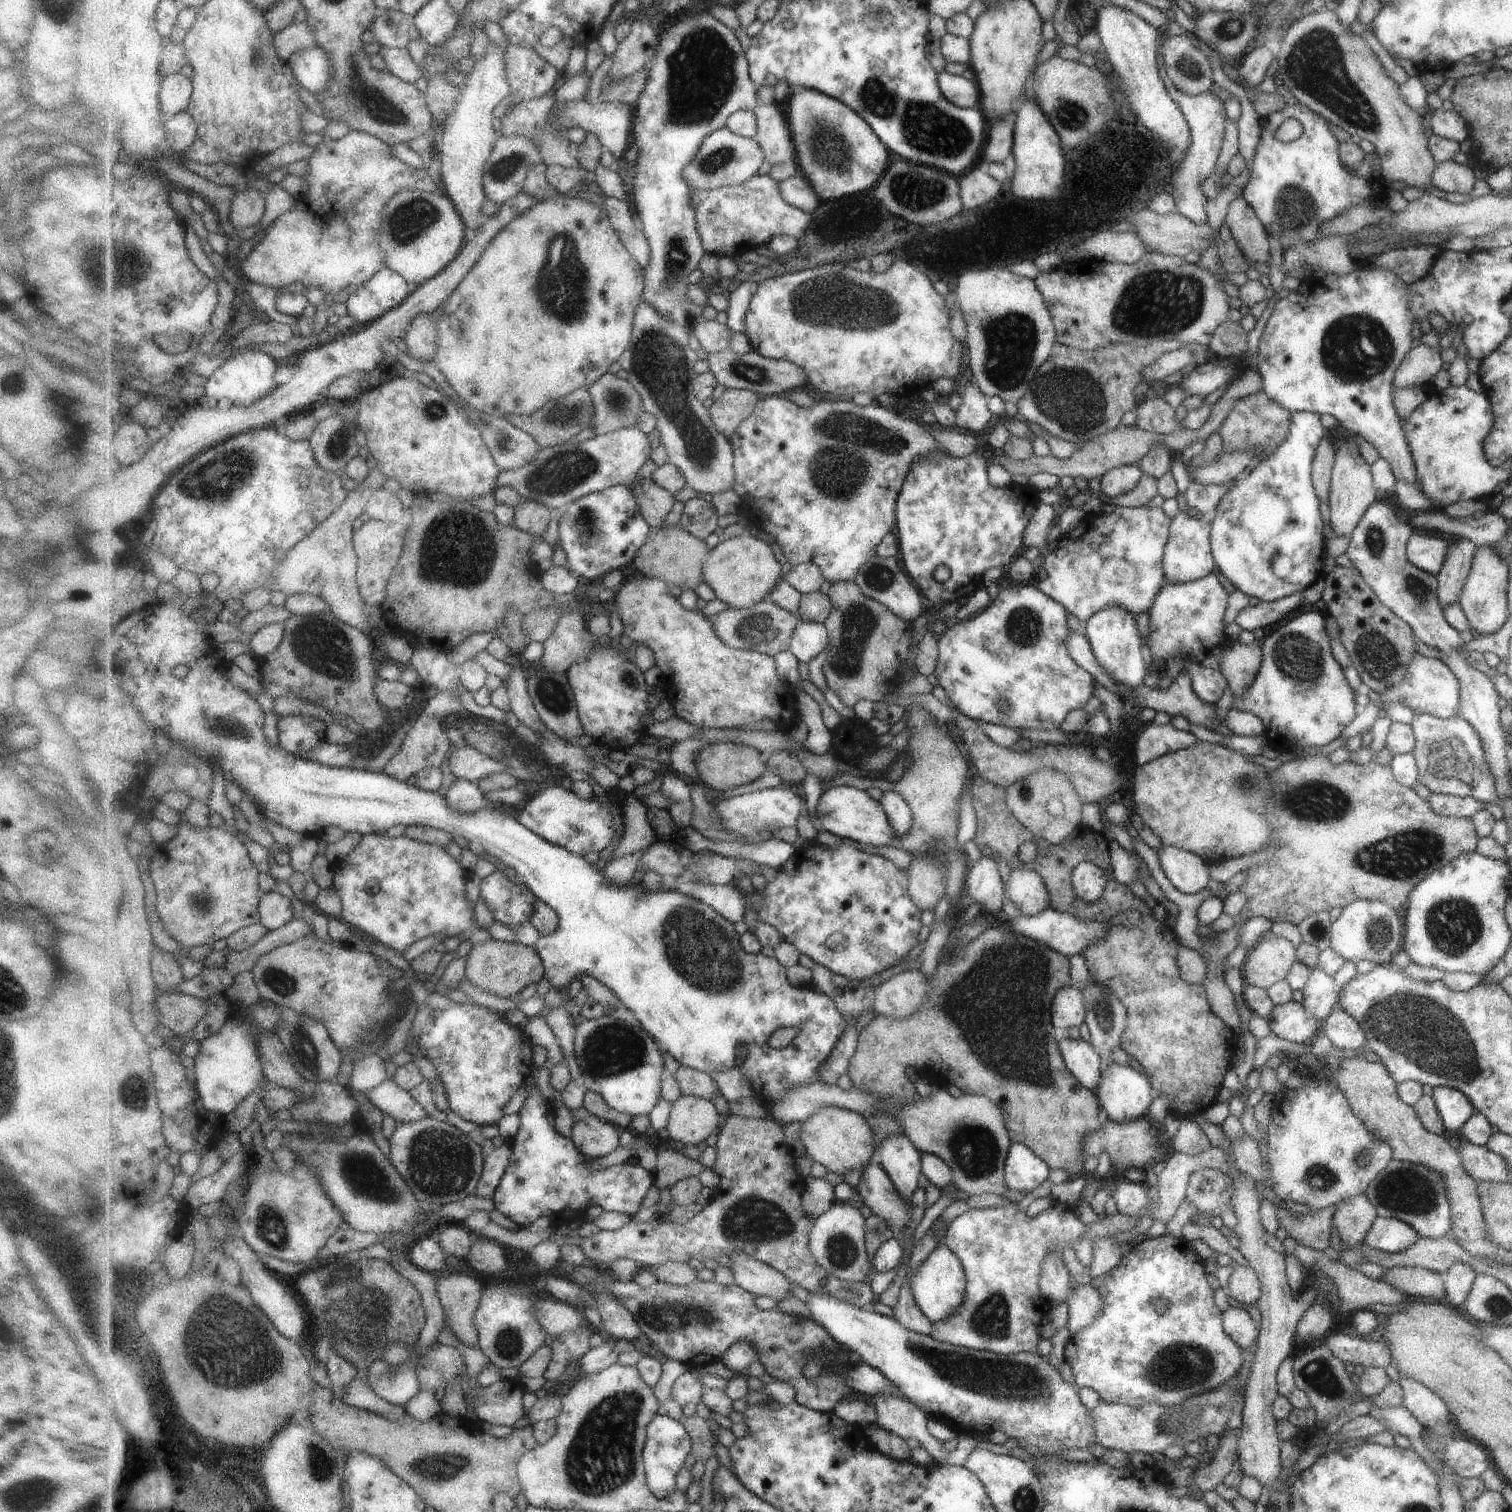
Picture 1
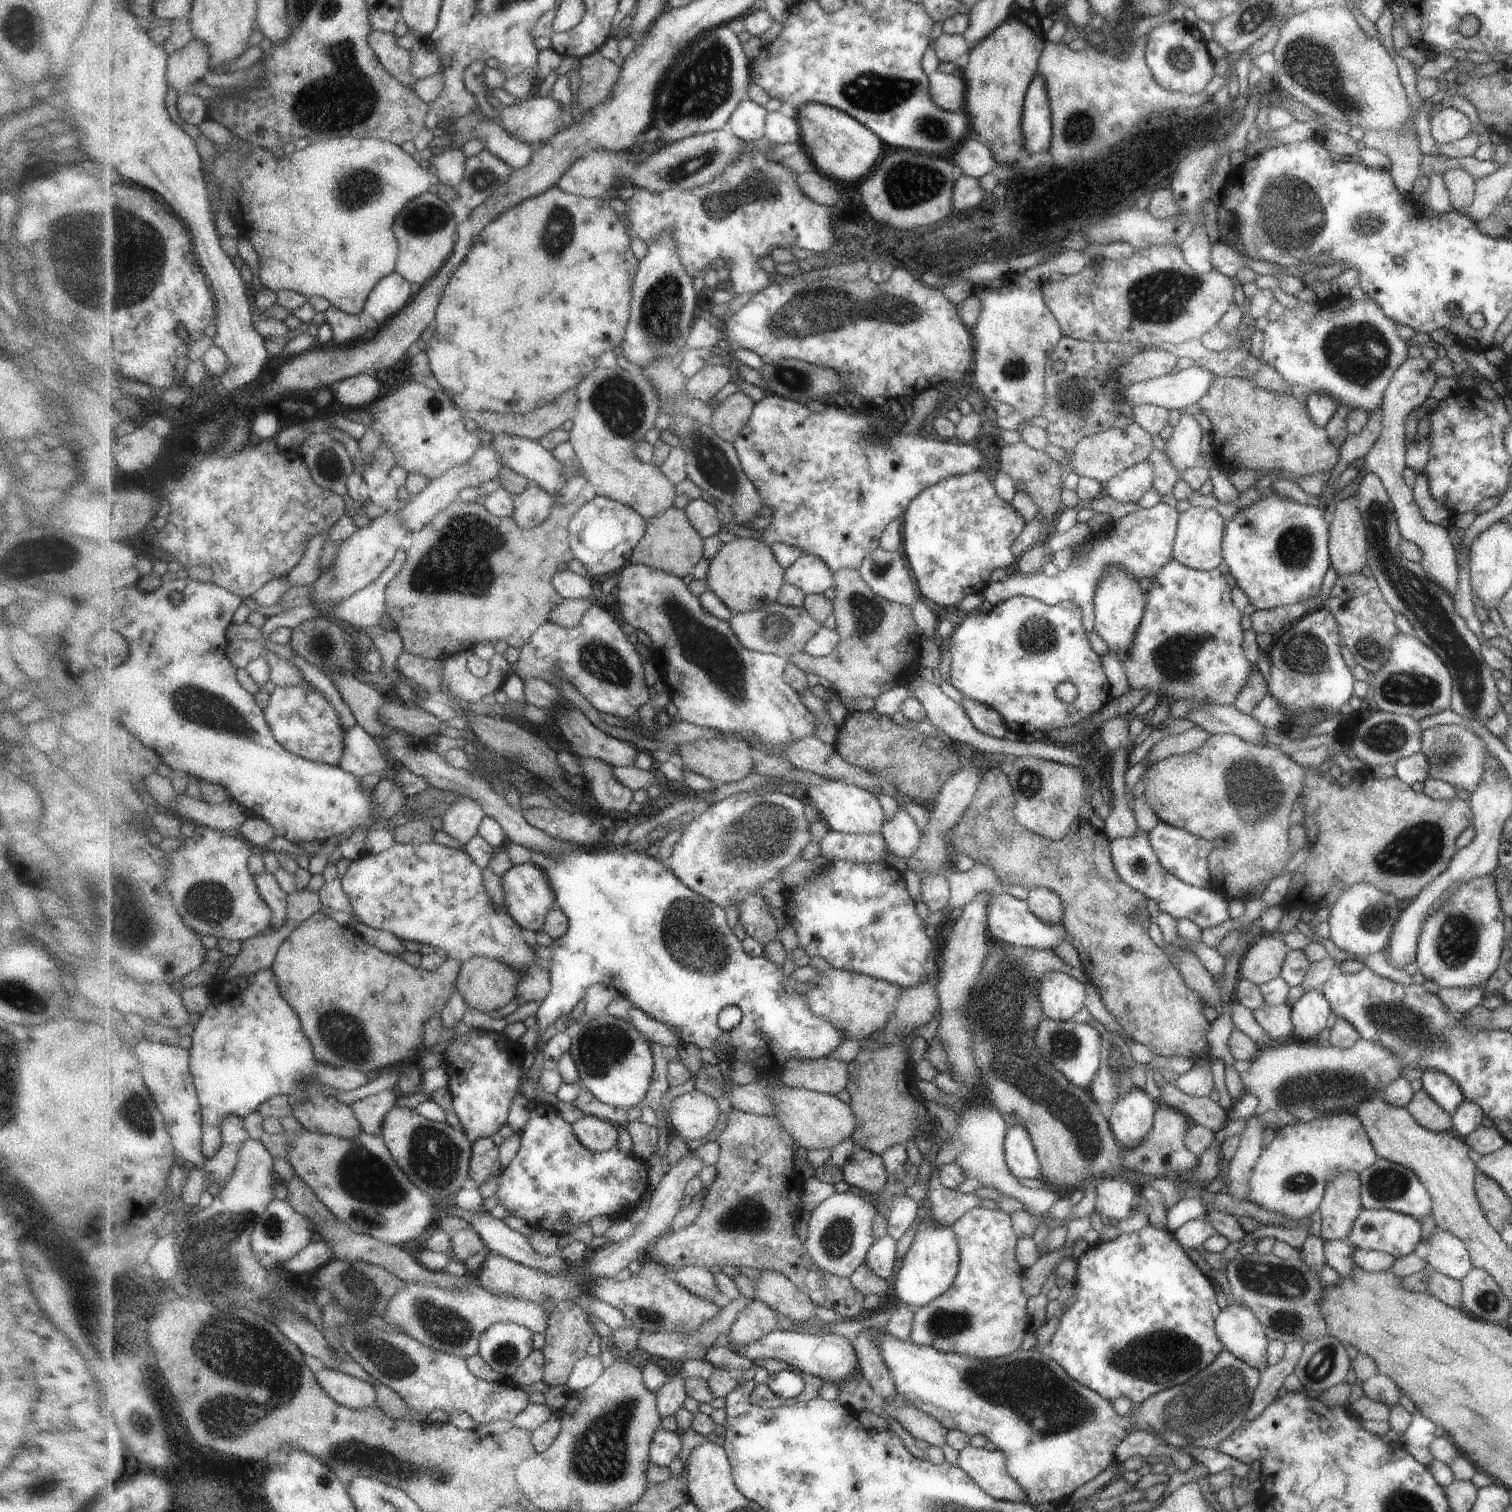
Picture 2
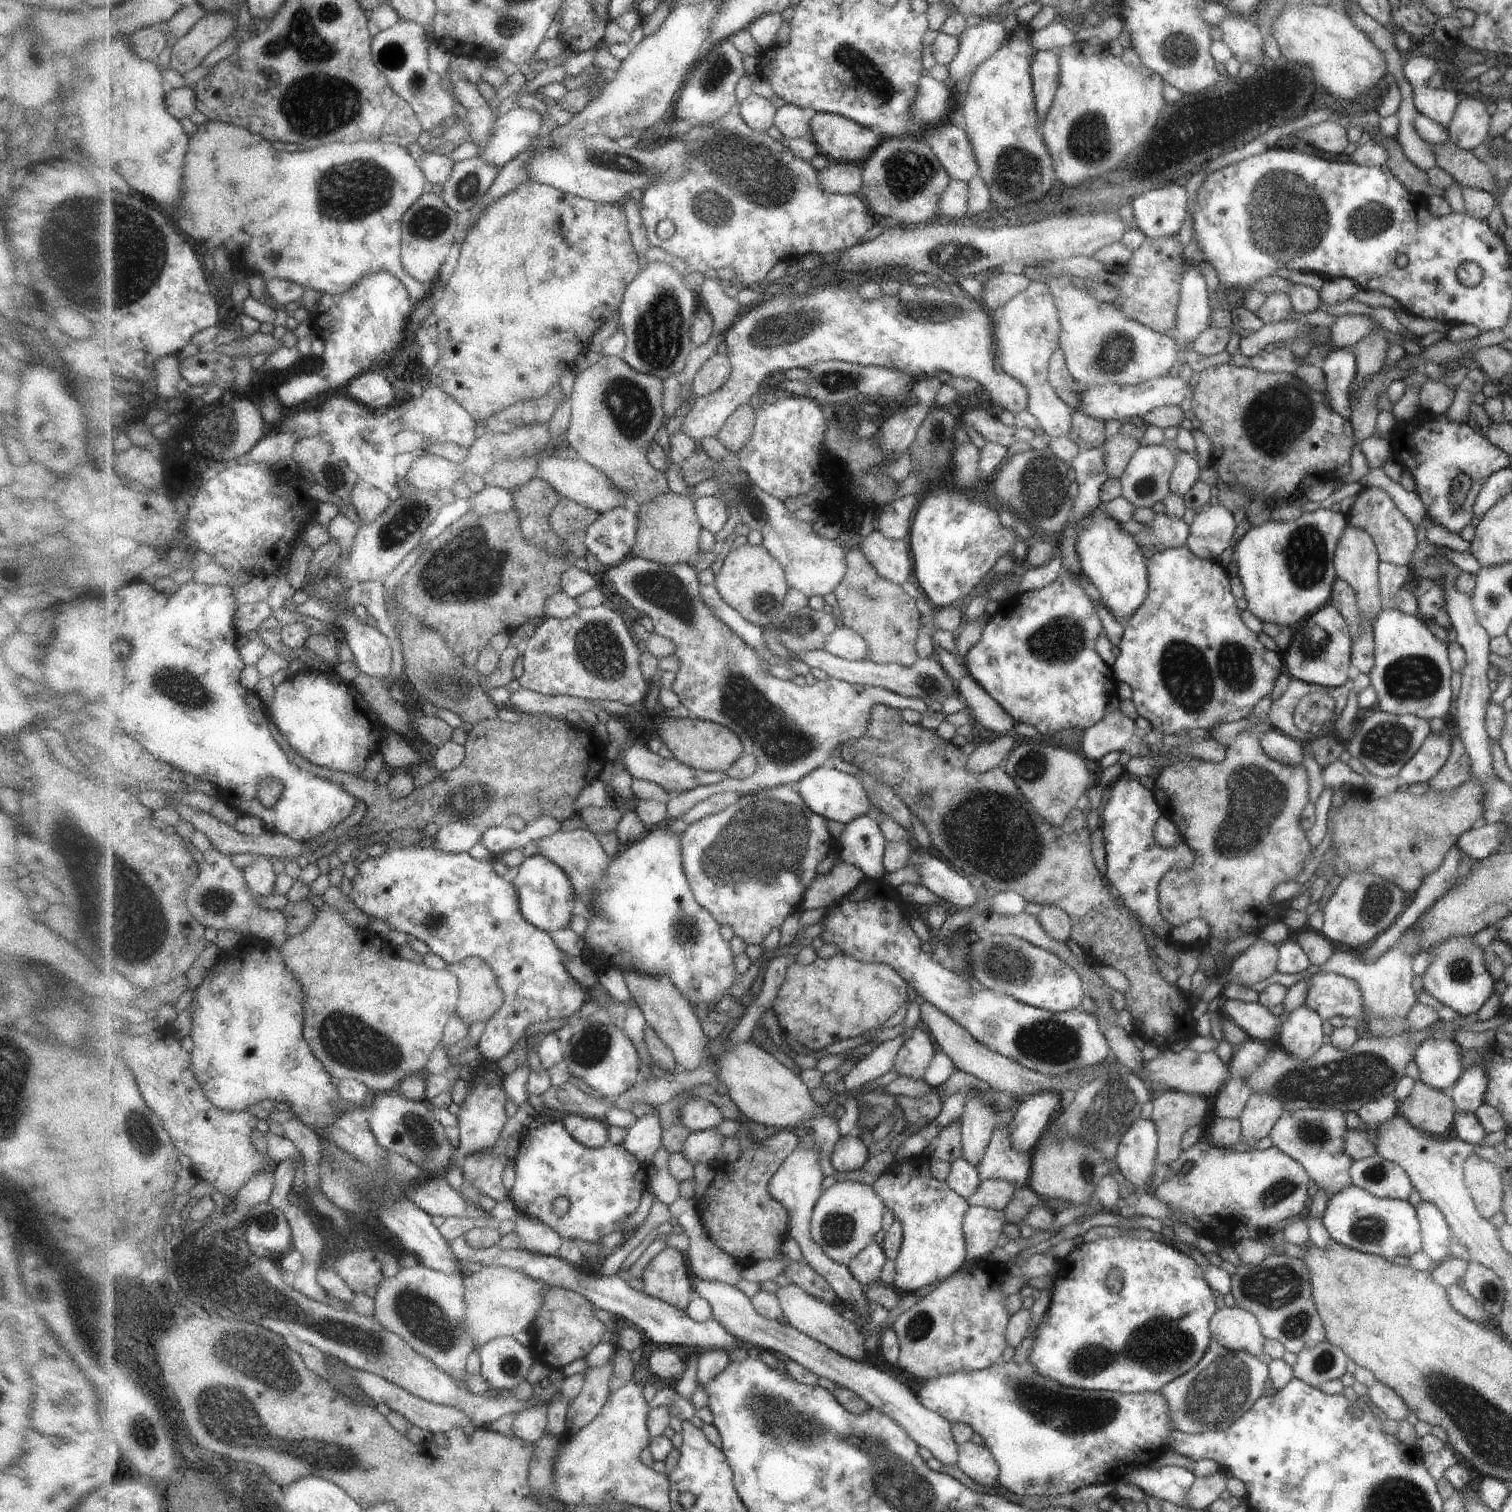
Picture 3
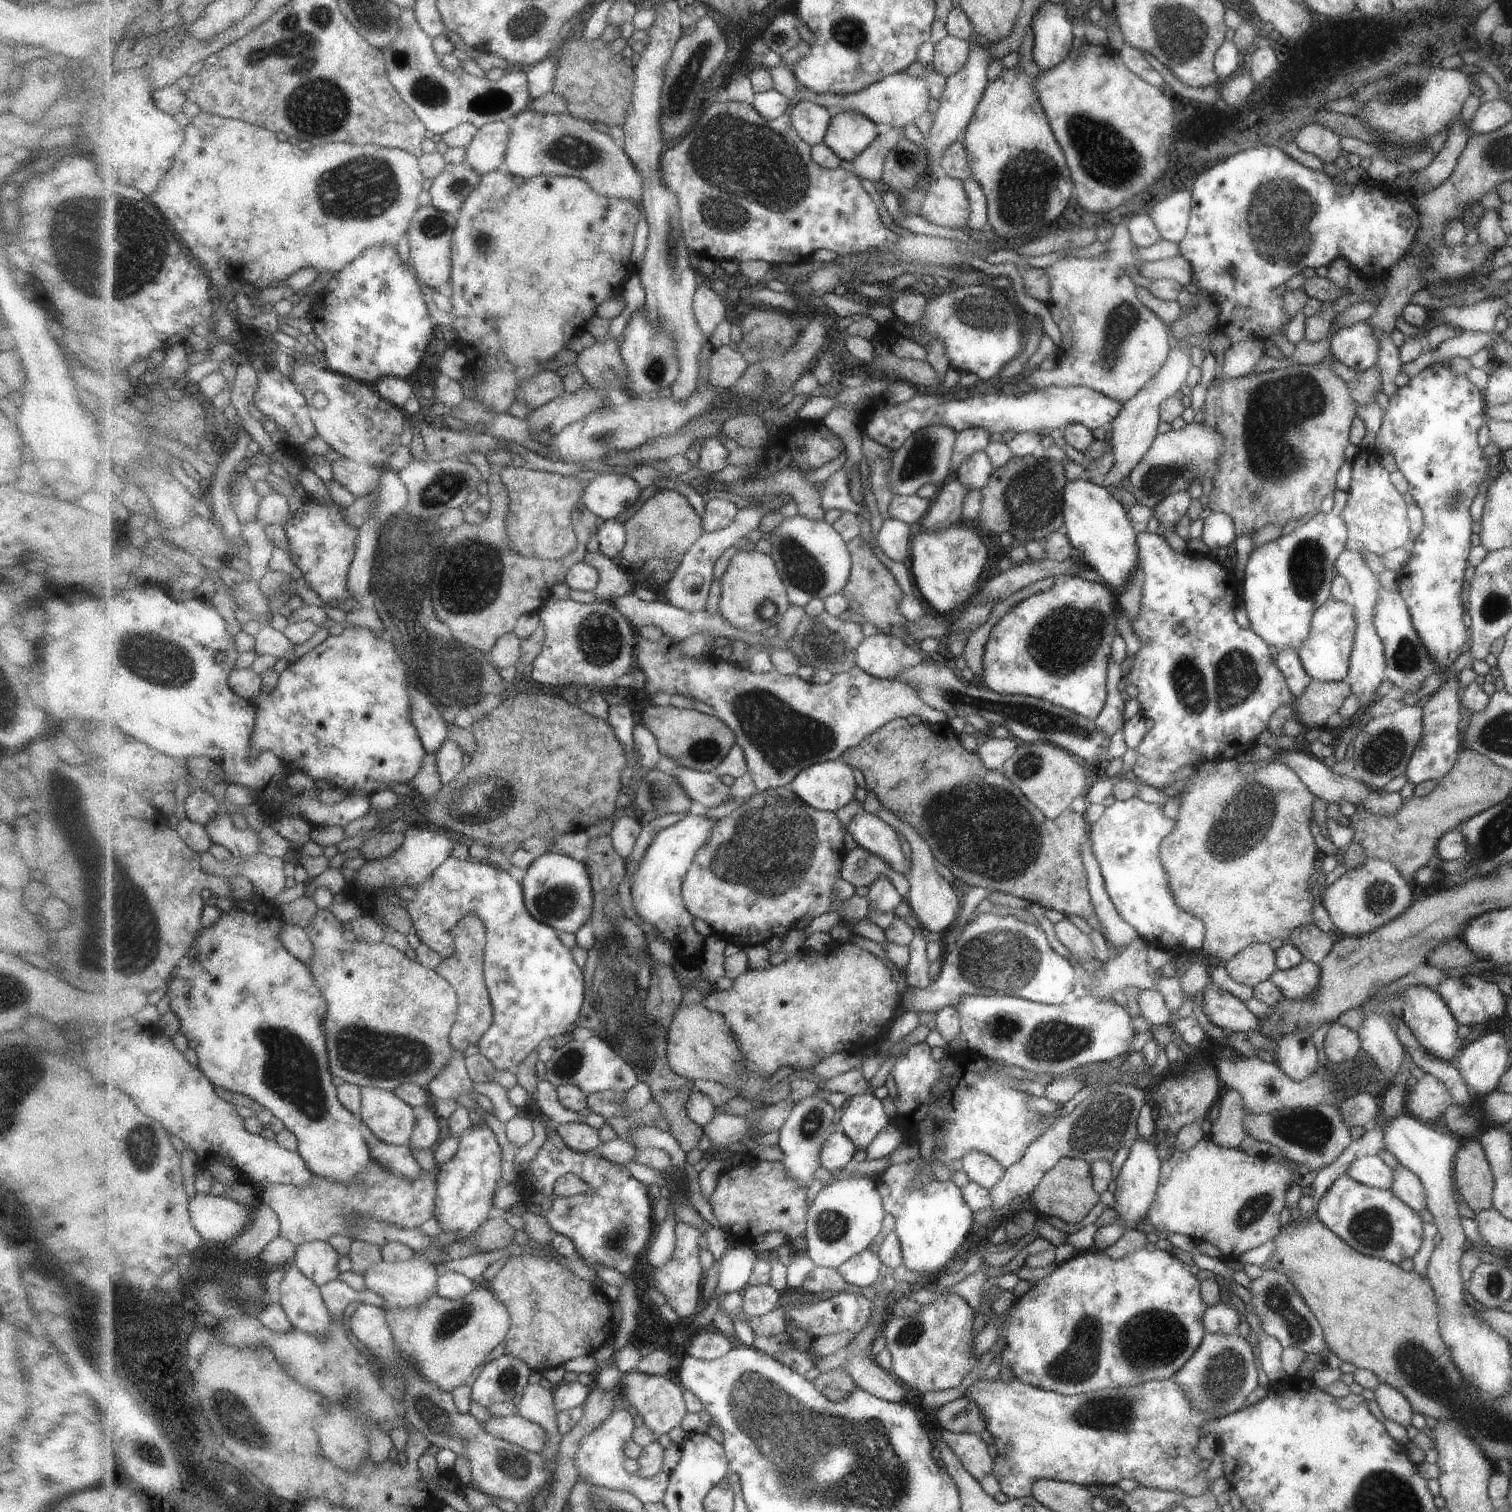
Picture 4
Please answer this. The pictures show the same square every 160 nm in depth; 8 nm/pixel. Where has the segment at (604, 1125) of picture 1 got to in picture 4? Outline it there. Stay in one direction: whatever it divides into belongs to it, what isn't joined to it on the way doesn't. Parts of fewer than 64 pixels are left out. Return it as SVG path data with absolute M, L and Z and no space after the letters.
M573 1121L559 1124L556 1132L569 1148L580 1153L595 1152L596 1148L603 1144L599 1130L587 1123Z

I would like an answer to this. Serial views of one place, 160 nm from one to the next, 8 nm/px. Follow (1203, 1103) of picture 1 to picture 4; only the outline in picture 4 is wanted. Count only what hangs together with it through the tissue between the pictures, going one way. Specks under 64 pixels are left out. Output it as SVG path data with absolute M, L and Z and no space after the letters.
M905 718L893 719L885 724L884 727L877 729L867 739L860 742L856 747L851 747L840 756L841 761L859 769L864 775L866 789L872 791L877 796L882 806L893 812L897 818L905 823L909 823L923 838L923 840L931 847L933 854L936 856L939 864L951 870L952 874L968 883L973 887L988 888L991 892L999 891L1004 894L1013 894L1017 898L1023 898L1030 903L1037 903L1044 909L1057 910L1066 916L1067 914L1075 914L1079 918L1083 918L1090 926L1099 930L1100 925L1096 914L1093 912L1090 904L1090 896L1086 890L1086 878L1079 858L1077 858L1076 850L1085 834L1088 825L1085 824L1083 814L1076 813L1067 809L1061 815L1057 815L1055 819L1049 819L1044 816L1037 807L1033 806L1027 797L1006 777L1003 772L995 768L987 768L986 764L981 760L981 757L974 752L969 752L961 746L959 736L953 731L953 728L945 723L928 723L923 720L919 724L911 726Z

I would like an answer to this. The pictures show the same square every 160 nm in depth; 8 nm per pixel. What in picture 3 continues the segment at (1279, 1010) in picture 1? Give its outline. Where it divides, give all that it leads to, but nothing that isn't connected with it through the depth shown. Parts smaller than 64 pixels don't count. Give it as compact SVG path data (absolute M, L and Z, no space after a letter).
M1222 999L1218 1012L1244 1030L1251 1039L1273 1038L1276 1031L1276 1016L1257 1002L1244 1003L1235 999Z

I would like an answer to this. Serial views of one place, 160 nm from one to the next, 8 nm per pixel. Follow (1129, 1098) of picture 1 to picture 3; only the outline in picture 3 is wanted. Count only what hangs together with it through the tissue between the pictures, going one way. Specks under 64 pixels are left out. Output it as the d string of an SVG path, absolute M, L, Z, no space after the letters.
M1137 1117L1133 1124L1130 1124L1125 1132L1121 1135L1117 1150L1116 1150L1116 1167L1121 1173L1121 1176L1131 1182L1135 1188L1144 1188L1147 1192L1147 1186L1150 1184L1150 1178L1154 1175L1155 1164L1155 1153L1156 1153L1156 1130L1154 1124L1148 1119L1144 1120Z

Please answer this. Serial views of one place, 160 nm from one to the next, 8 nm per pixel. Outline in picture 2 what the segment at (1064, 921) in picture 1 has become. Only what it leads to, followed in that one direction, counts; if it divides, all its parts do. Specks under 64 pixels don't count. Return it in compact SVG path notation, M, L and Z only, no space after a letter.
M989 888L987 892L990 897L988 900L988 930L993 939L1041 950L1050 950L1061 940L1067 939L1066 930L1060 924L1042 923L1034 914L1031 914L1025 899L1013 897L1006 890L997 892Z

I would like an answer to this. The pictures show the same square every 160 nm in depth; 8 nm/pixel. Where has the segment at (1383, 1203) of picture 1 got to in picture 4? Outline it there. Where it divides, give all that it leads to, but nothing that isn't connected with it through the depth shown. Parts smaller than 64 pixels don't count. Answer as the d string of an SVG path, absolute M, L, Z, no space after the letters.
M1376 1154L1354 1158L1344 1173L1355 1182L1380 1189L1388 1189L1390 1183L1390 1168Z

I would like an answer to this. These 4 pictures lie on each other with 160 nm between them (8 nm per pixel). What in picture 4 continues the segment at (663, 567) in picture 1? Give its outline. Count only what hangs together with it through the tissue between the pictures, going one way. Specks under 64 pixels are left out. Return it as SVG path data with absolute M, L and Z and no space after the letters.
M665 489L645 498L624 527L627 529L627 540L621 555L630 563L631 569L641 569L649 559L665 561L683 556L705 533L702 516L695 512L687 496Z

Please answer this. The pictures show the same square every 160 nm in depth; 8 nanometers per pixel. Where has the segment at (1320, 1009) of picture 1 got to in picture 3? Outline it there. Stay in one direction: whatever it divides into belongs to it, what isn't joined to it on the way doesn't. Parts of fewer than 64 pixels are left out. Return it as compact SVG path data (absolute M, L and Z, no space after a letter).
M1298 1006L1281 1023L1277 1046L1296 1059L1308 1059L1323 1044L1322 1023L1313 1009Z

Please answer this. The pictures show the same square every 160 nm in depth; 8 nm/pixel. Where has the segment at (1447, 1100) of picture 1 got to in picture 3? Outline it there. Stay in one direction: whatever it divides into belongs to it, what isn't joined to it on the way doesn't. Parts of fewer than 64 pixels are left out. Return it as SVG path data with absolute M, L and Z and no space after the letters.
M1433 1033L1425 1037L1412 1056L1419 1082L1447 1091L1462 1073L1460 1048L1449 1033Z

